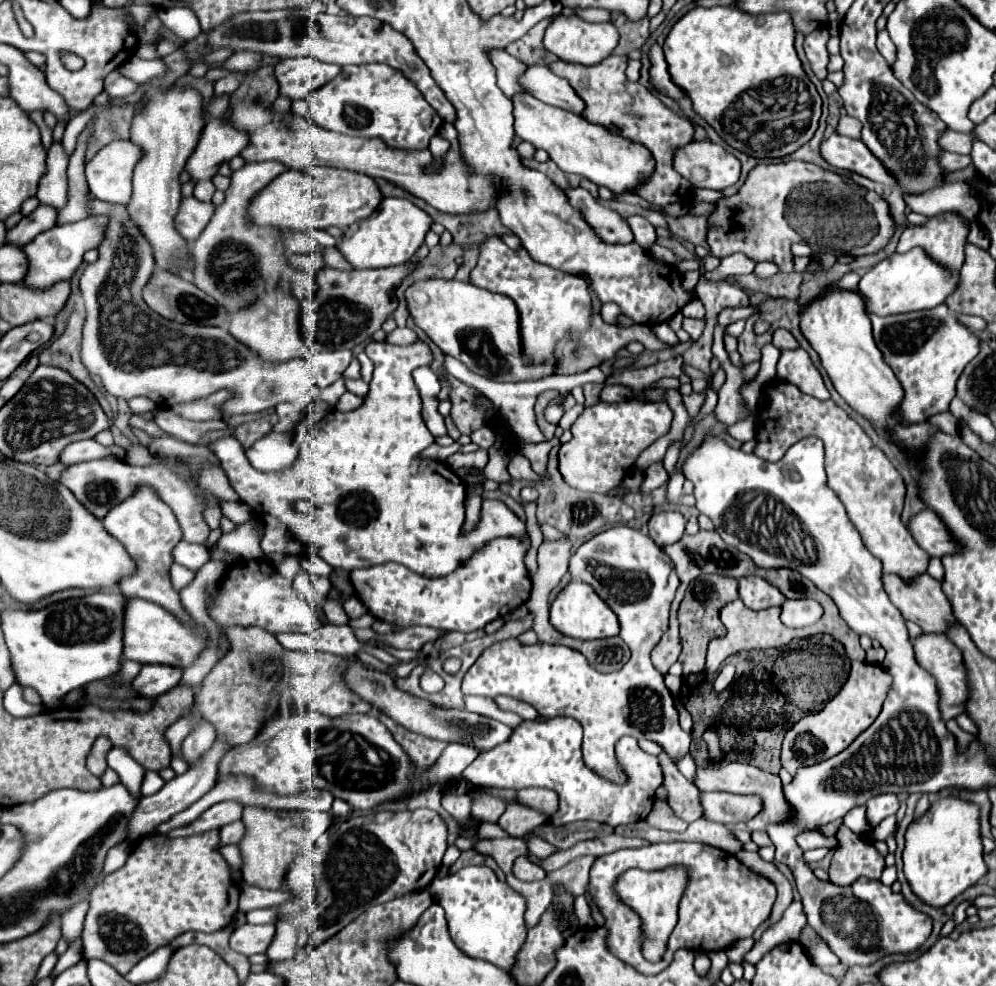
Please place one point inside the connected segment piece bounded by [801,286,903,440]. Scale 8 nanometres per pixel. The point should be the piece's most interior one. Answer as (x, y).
(837, 328)

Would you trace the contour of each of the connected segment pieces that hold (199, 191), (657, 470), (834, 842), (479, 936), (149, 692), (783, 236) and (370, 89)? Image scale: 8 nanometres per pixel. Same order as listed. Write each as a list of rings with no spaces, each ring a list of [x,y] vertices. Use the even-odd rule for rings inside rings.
[[[205,180],[205,182],[201,182],[201,184],[195,184],[195,194],[193,194],[193,196],[195,196],[197,200],[201,200],[201,202],[211,202],[213,192],[215,192],[213,182],[211,182],[211,180]]]
[[[657,462],[657,464],[653,464],[653,466],[649,466],[649,468],[647,468],[641,490],[643,490],[643,492],[651,492],[651,490],[659,488],[659,486],[661,486],[661,484],[665,484],[665,482],[667,482],[667,472],[665,472],[663,464],[661,464],[661,462]]]
[[[805,832],[805,834],[797,836],[797,844],[803,850],[813,850],[813,848],[829,848],[829,850],[835,850],[839,846],[839,840],[837,840],[837,836],[825,838],[821,832]]]
[[[467,866],[447,878],[437,878],[429,884],[429,894],[445,910],[449,934],[455,946],[471,958],[487,960],[503,970],[511,970],[517,954],[527,938],[525,928],[525,898],[507,882],[501,882],[487,866]]]
[[[145,664],[137,674],[137,678],[133,680],[133,692],[145,698],[155,698],[175,688],[179,680],[181,680],[181,668]]]
[[[787,160],[777,164],[757,164],[745,184],[737,194],[729,198],[721,198],[717,202],[715,212],[707,222],[707,244],[715,258],[725,258],[727,252],[743,252],[755,262],[775,262],[781,272],[793,270],[793,254],[791,244],[803,242],[813,252],[819,254],[849,254],[861,256],[871,254],[887,246],[889,238],[895,232],[895,220],[889,214],[887,202],[871,190],[857,186],[849,176],[841,172],[829,172],[815,164],[801,160]]]
[[[379,62],[343,66],[329,84],[313,90],[307,102],[311,118],[321,128],[361,138],[381,136],[393,148],[427,148],[431,136],[443,126],[441,116],[429,106],[417,86],[399,70]]]

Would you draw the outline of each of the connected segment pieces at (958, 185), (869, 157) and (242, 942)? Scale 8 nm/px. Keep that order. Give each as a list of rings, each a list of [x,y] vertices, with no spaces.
[[[955,182],[945,188],[937,188],[933,192],[925,192],[921,196],[905,196],[907,206],[913,212],[933,216],[945,210],[955,210],[963,214],[967,220],[975,220],[979,212],[979,200],[975,190],[965,182]]]
[[[833,134],[827,140],[823,140],[821,158],[837,170],[857,172],[873,182],[895,186],[889,172],[881,168],[881,162],[869,152],[869,148],[865,148],[865,144],[861,144],[861,140]]]
[[[243,924],[233,930],[229,938],[229,946],[245,956],[251,954],[263,954],[271,940],[275,936],[275,926],[273,924],[263,924],[263,926],[253,926],[253,924]]]

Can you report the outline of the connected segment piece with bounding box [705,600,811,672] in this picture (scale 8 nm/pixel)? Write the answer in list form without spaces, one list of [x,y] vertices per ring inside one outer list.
[[[733,600],[733,602],[727,604],[727,608],[721,608],[721,622],[727,628],[727,636],[711,642],[705,672],[715,672],[721,666],[721,662],[731,654],[737,654],[737,652],[743,652],[743,650],[783,648],[795,638],[809,638],[811,636],[809,628],[787,628],[779,620],[779,608],[767,608],[767,610],[757,610],[755,612],[755,610],[749,610],[741,600]]]

